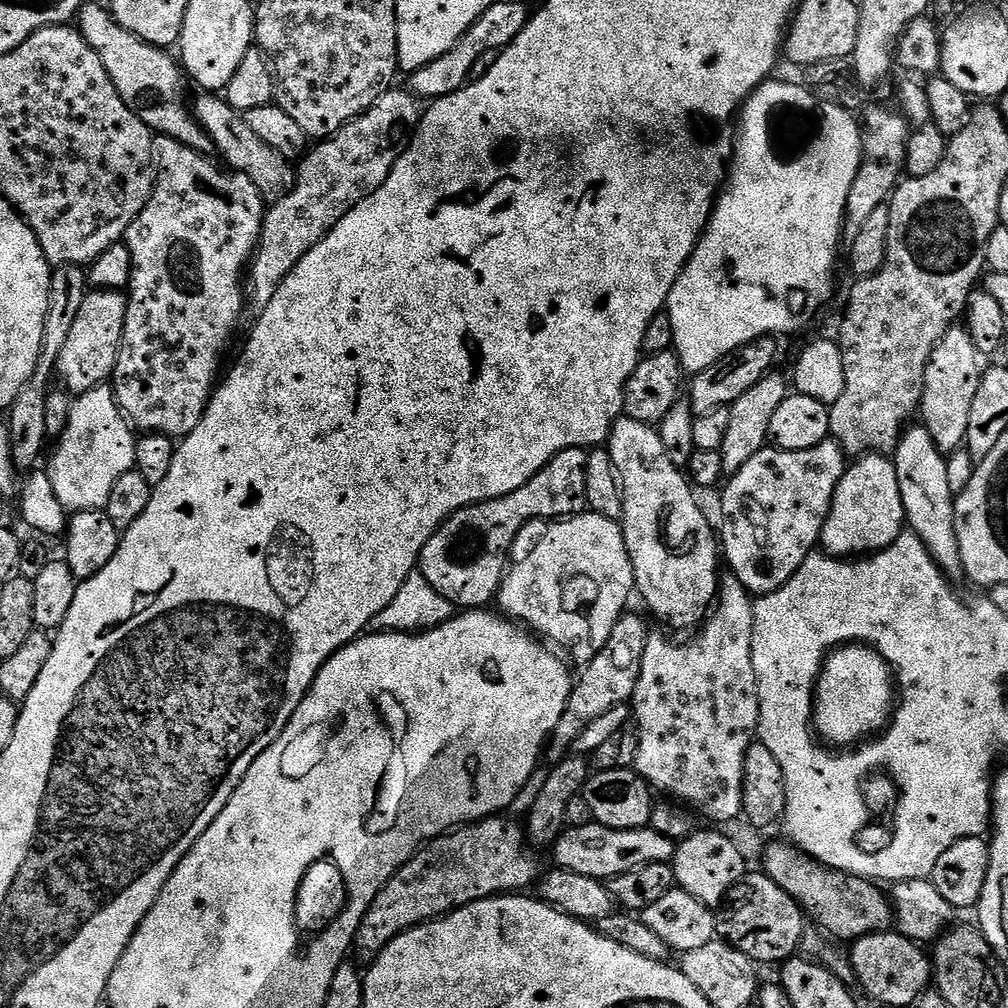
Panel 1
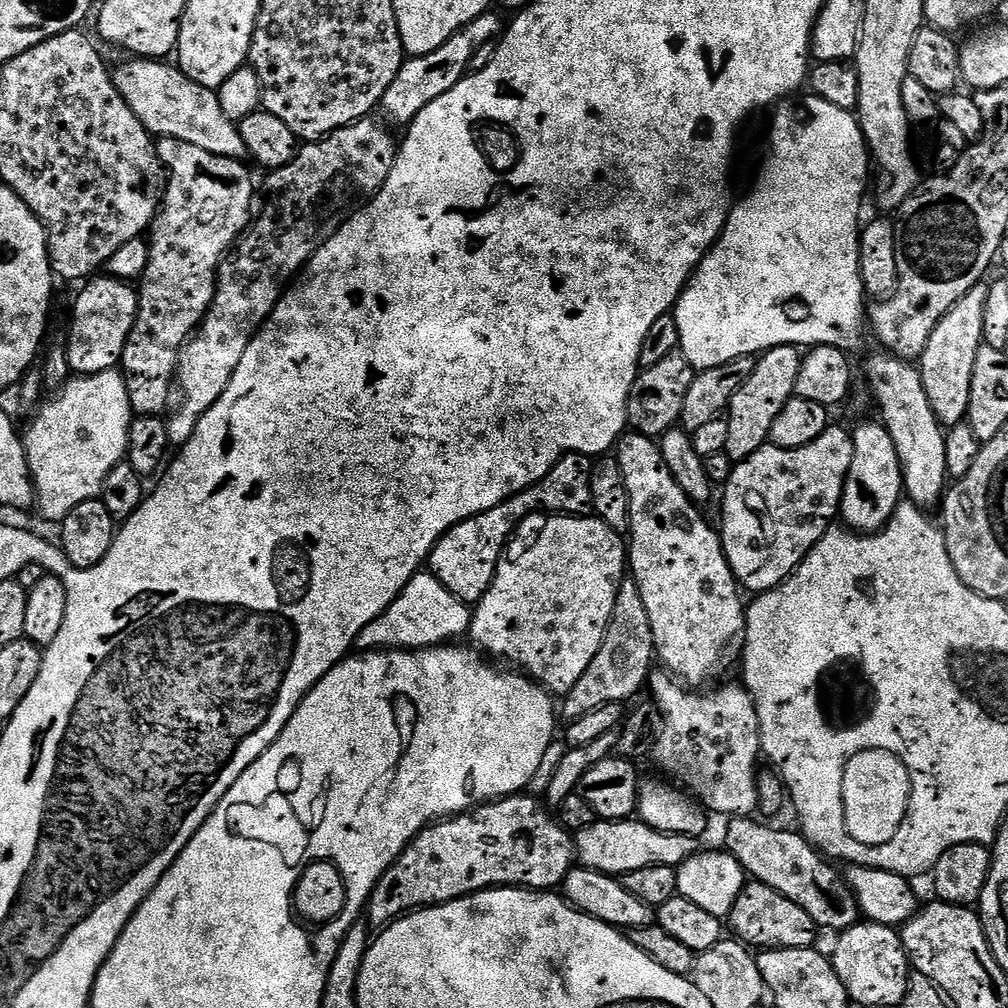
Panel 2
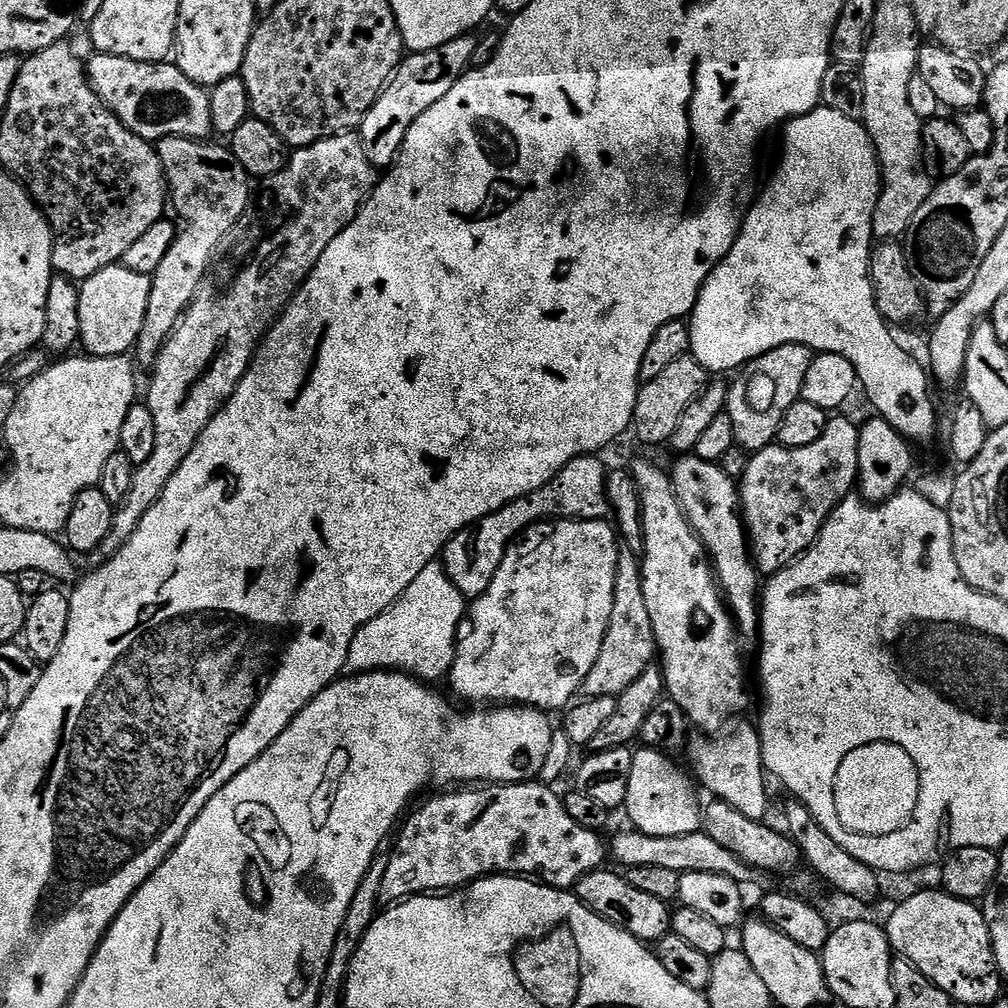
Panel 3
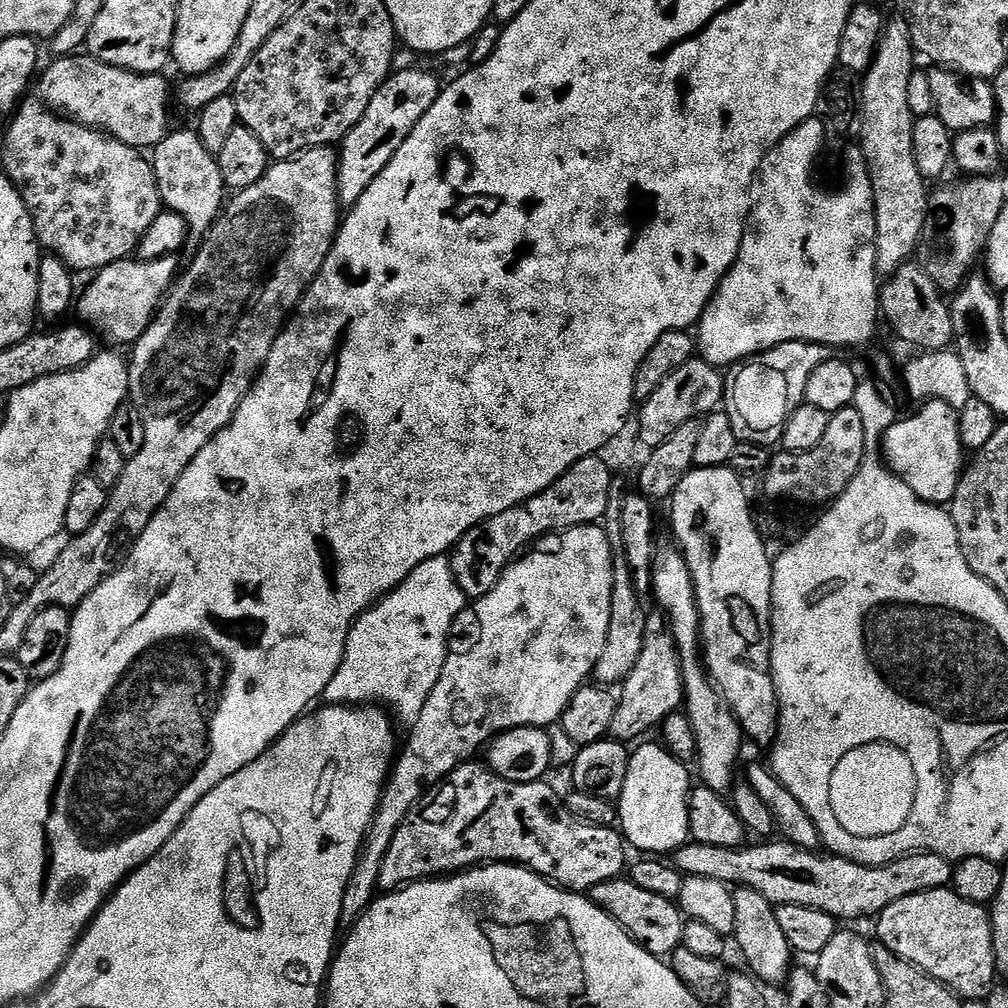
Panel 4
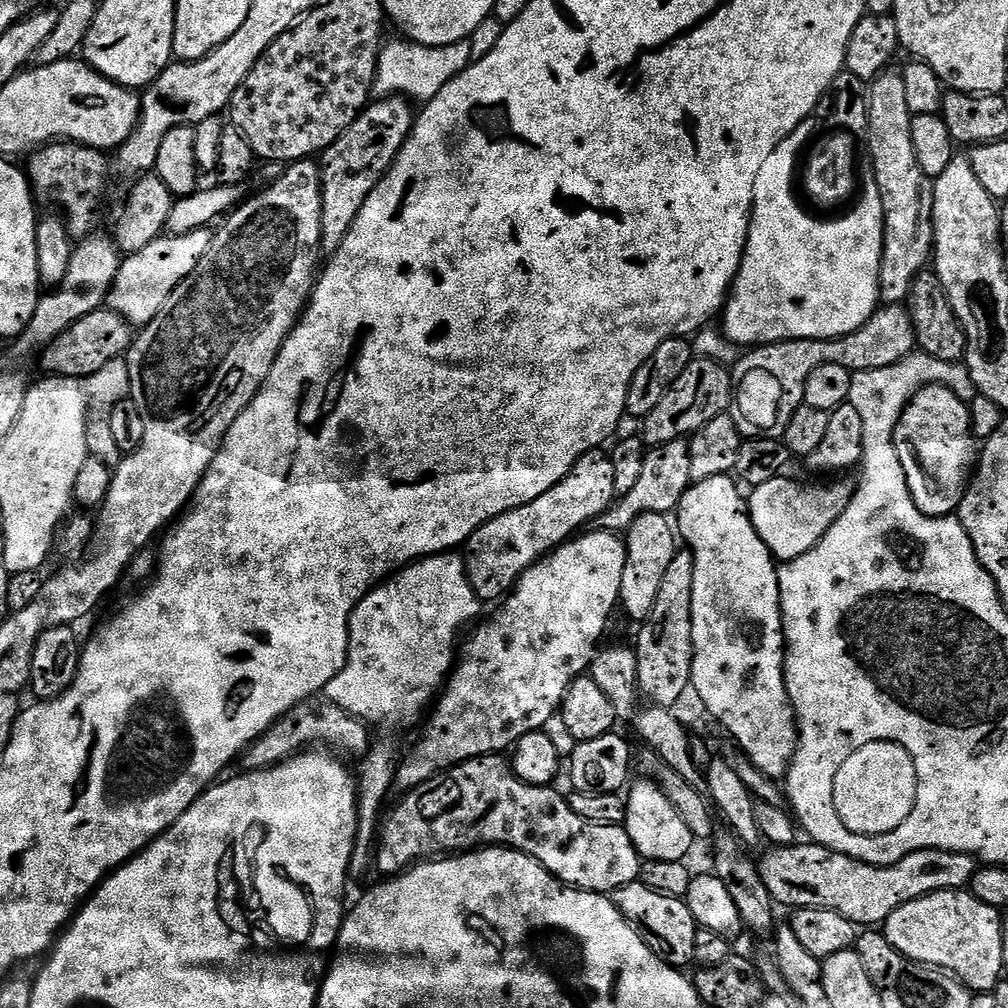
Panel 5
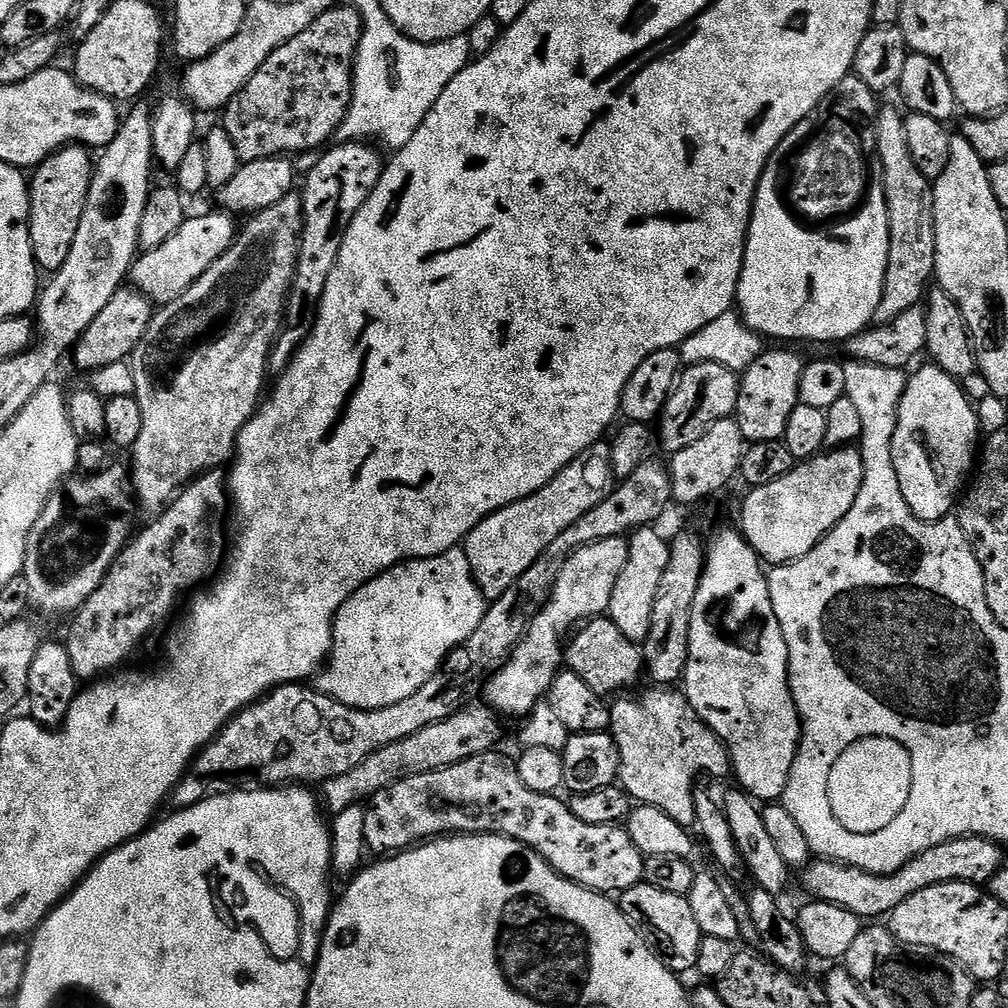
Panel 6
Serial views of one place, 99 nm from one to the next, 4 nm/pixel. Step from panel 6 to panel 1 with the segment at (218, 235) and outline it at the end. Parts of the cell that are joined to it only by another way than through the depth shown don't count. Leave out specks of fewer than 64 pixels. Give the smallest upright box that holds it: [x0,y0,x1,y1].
[56,290,127,393]

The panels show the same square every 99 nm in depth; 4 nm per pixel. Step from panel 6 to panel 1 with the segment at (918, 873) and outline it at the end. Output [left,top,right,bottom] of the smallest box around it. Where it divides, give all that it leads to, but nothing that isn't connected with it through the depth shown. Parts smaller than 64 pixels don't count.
[555,823,677,880]

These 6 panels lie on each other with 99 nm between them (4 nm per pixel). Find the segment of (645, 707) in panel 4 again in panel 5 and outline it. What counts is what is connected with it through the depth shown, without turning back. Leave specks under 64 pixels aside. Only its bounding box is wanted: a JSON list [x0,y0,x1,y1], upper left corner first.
[634,550,694,710]

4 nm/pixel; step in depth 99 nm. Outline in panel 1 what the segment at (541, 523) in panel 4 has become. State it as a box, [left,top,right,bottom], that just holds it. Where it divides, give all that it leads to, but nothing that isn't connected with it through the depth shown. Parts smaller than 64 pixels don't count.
[418,448,588,610]

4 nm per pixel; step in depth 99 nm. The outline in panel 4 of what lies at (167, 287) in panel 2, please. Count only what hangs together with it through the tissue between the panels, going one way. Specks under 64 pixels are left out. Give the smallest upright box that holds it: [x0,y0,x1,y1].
[150,131,226,233]

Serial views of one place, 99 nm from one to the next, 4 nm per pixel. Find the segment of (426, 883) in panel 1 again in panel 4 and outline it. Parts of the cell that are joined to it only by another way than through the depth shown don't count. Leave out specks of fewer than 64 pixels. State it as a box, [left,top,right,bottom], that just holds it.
[380,762,629,893]

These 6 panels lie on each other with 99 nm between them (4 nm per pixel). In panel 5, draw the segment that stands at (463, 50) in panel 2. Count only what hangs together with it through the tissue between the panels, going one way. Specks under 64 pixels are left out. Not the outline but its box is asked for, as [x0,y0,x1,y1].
[320,94,414,254]

